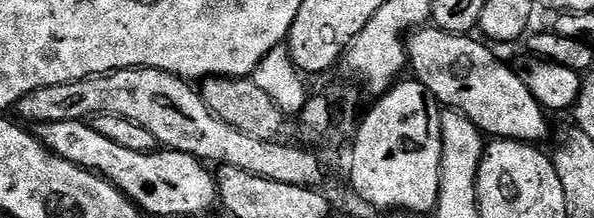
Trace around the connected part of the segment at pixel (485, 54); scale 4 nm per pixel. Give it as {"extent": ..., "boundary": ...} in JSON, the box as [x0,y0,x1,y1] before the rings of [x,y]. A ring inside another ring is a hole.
{"extent":[407,26,550,142],"boundary":[[[436,26],[416,29],[407,40],[408,67],[411,72],[413,68],[412,75],[438,104],[471,118],[486,137],[541,142],[537,140],[549,132],[550,117],[545,109],[535,102],[531,90],[519,82],[516,71],[510,65],[508,68],[488,43],[473,38],[469,34],[445,32]]]}

